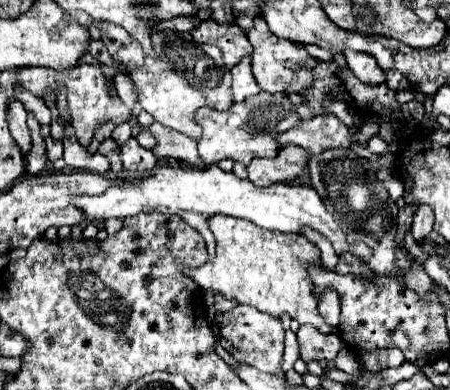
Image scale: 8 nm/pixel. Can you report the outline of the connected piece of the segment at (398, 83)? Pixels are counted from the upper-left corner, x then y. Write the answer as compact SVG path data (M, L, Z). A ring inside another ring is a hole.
M387 73L387 87L393 91L409 89L409 81L401 73Z

